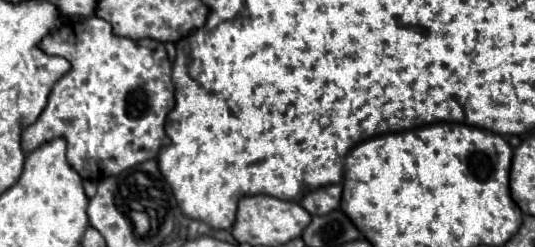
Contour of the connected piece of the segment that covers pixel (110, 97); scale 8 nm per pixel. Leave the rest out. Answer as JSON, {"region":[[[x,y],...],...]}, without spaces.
{"region":[[[97,16],[69,20],[61,28],[49,32],[39,48],[45,54],[63,56],[71,62],[71,70],[53,86],[49,94],[49,102],[35,124],[23,130],[21,148],[23,152],[33,152],[43,142],[53,138],[63,138],[67,142],[67,162],[71,168],[79,172],[81,178],[101,182],[103,178],[117,176],[119,172],[155,160],[159,150],[165,148],[171,140],[165,134],[165,120],[169,112],[175,108],[173,98],[173,82],[171,82],[171,62],[167,58],[167,50],[157,40],[129,40],[111,34],[111,24],[99,20]]]}

